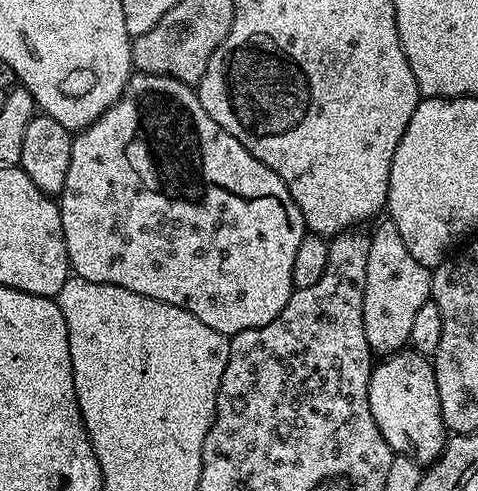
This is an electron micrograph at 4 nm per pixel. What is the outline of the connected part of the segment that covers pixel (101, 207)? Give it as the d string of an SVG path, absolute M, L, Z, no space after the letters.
M136 72L129 76L128 85L124 87L124 93L116 99L114 106L107 108L89 128L79 129L73 135L72 149L70 150L70 170L66 170L66 186L60 192L58 203L60 205L64 241L68 251L68 263L75 275L86 278L90 282L122 286L126 290L134 290L134 294L146 294L146 298L154 298L158 302L166 302L170 306L178 306L182 310L194 314L194 318L198 318L198 322L206 322L206 326L210 326L210 330L218 330L226 337L237 336L242 330L266 326L266 322L278 318L278 314L286 306L286 302L293 294L294 257L297 254L298 246L302 243L302 238L306 234L302 210L298 210L294 198L290 198L290 190L286 190L286 182L282 182L282 178L278 178L278 174L274 174L274 170L270 170L270 166L258 162L258 158L254 158L254 154L250 154L250 150L246 150L246 146L242 146L242 142L238 142L238 138L234 138L226 130L222 130L222 126L218 126L218 122L214 122L214 118L210 118L210 114L206 114L206 110L202 110L202 102L197 89L193 85L183 84L182 81L175 80L169 76L155 76L149 72Z

